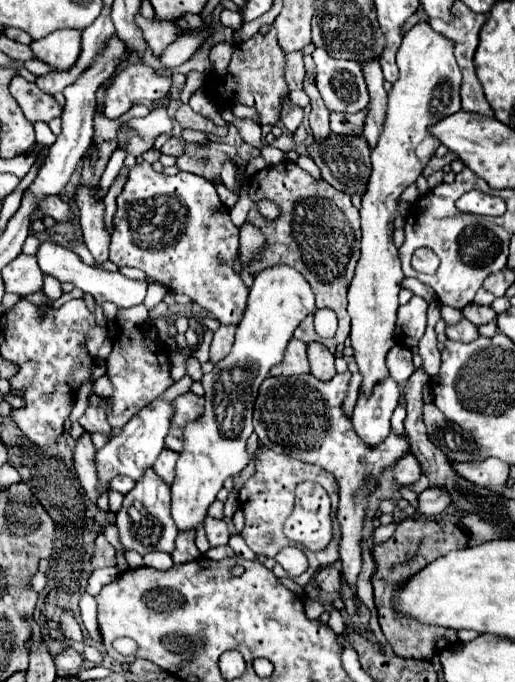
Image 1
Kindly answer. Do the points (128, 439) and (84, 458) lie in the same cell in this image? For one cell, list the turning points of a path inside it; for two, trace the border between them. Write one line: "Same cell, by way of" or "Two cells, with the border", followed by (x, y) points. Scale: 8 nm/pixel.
Two cells, with the border (96, 451), (94, 463), (96, 463), (98, 479), (100, 480), (100, 484), (98, 485), (100, 493)

